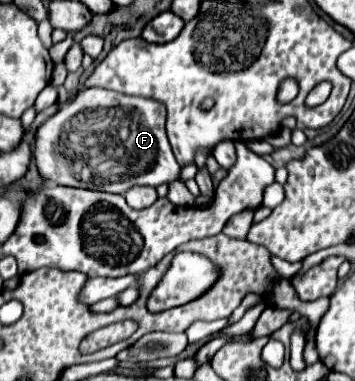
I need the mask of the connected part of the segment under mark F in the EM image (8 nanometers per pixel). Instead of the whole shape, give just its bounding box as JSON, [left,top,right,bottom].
[36,89,180,193]

